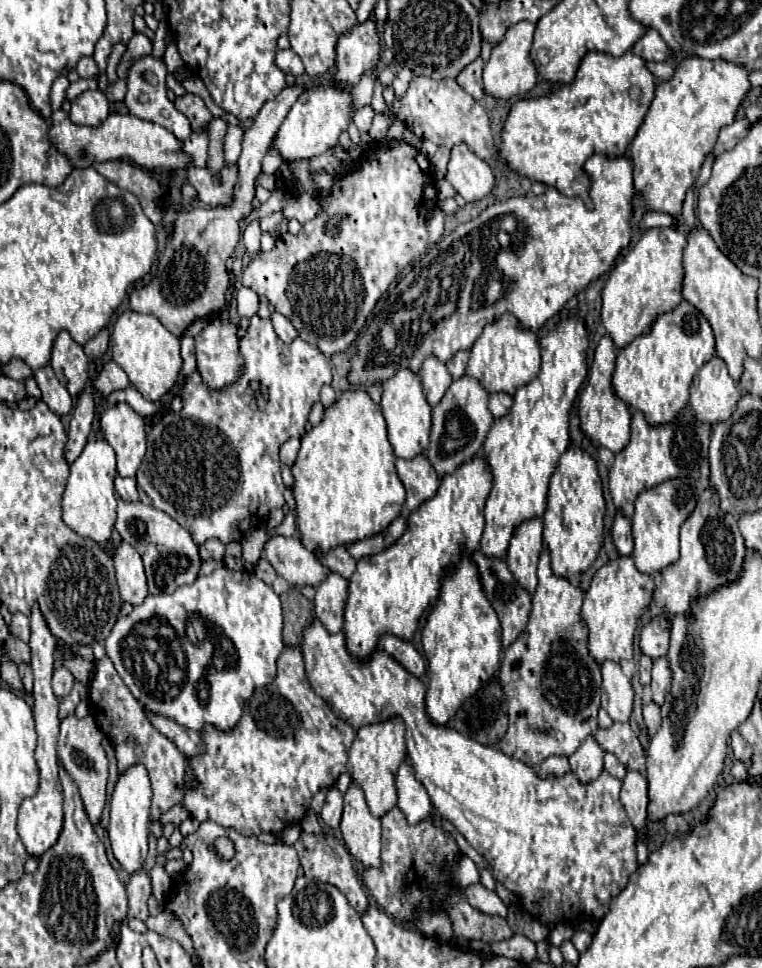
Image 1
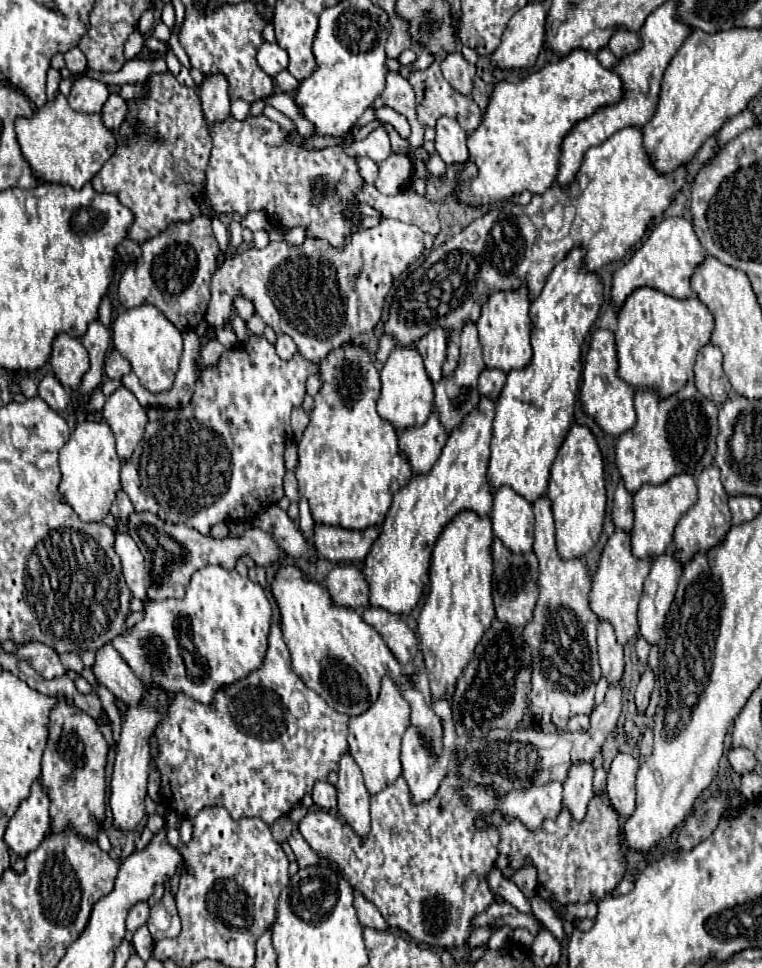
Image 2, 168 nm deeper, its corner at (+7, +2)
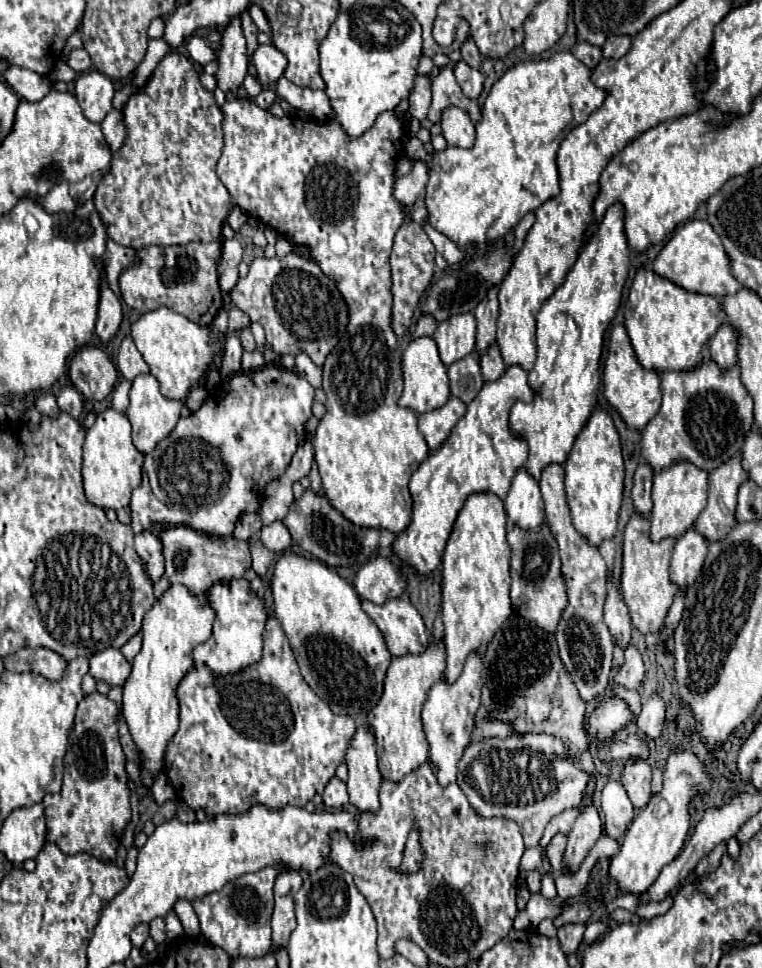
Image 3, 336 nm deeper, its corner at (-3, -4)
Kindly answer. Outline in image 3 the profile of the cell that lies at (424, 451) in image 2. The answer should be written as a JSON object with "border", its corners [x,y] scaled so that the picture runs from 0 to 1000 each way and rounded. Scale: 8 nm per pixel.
{"border":[[[589,410],[589,414],[581,420],[560,429],[550,429],[550,445],[558,451],[560,462],[566,466],[576,464],[608,429],[610,429],[610,416],[597,410]]]}

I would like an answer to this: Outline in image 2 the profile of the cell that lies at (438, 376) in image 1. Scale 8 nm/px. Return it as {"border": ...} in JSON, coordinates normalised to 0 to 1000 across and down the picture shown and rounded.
{"border":[[[566,340],[558,348],[545,352],[545,358],[550,361],[555,373],[558,373],[558,381],[566,389],[568,396],[579,394],[579,377],[584,373],[584,361],[587,354],[592,350],[592,342],[589,340]]]}

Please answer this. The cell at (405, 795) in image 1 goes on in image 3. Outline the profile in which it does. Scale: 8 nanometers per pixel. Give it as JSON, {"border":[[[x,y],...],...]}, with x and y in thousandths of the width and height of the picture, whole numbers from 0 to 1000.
{"border":[[[621,675],[615,677],[602,701],[594,708],[587,708],[584,704],[571,706],[555,728],[555,757],[563,770],[563,788],[579,813],[597,809],[600,788],[605,786],[608,776],[618,765],[618,757],[623,751],[621,739],[629,730],[629,718],[631,718],[631,697],[634,697],[634,683],[629,675]]]}

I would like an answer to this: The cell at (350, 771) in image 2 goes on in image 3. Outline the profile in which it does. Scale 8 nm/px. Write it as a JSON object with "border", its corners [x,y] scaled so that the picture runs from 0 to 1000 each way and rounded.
{"border":[[[482,751],[469,753],[463,759],[461,772],[455,774],[455,817],[461,823],[461,832],[469,838],[497,838],[497,811],[500,801],[495,792],[492,765]]]}

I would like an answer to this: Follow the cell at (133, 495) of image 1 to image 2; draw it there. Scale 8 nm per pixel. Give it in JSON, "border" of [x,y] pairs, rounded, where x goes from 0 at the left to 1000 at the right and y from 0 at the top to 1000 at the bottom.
{"border":[[[161,507],[154,509],[154,513],[151,513],[148,522],[146,522],[146,530],[148,530],[148,534],[154,538],[164,538],[164,534],[169,534],[175,530],[175,522],[172,522],[169,513]]]}

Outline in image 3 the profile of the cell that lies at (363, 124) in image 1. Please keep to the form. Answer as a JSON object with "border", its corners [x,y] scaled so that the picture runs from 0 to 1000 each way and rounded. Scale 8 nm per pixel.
{"border":[[[552,77],[545,82],[542,88],[542,96],[537,100],[537,116],[541,121],[550,125],[560,121],[566,108],[566,88],[563,88],[563,80]]]}

